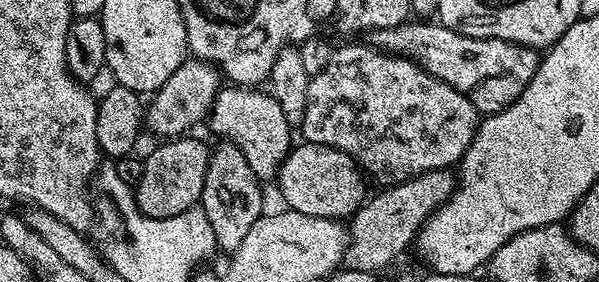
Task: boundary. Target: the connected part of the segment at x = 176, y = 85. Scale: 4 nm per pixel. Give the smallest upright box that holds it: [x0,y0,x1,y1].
[146,57,222,137]

